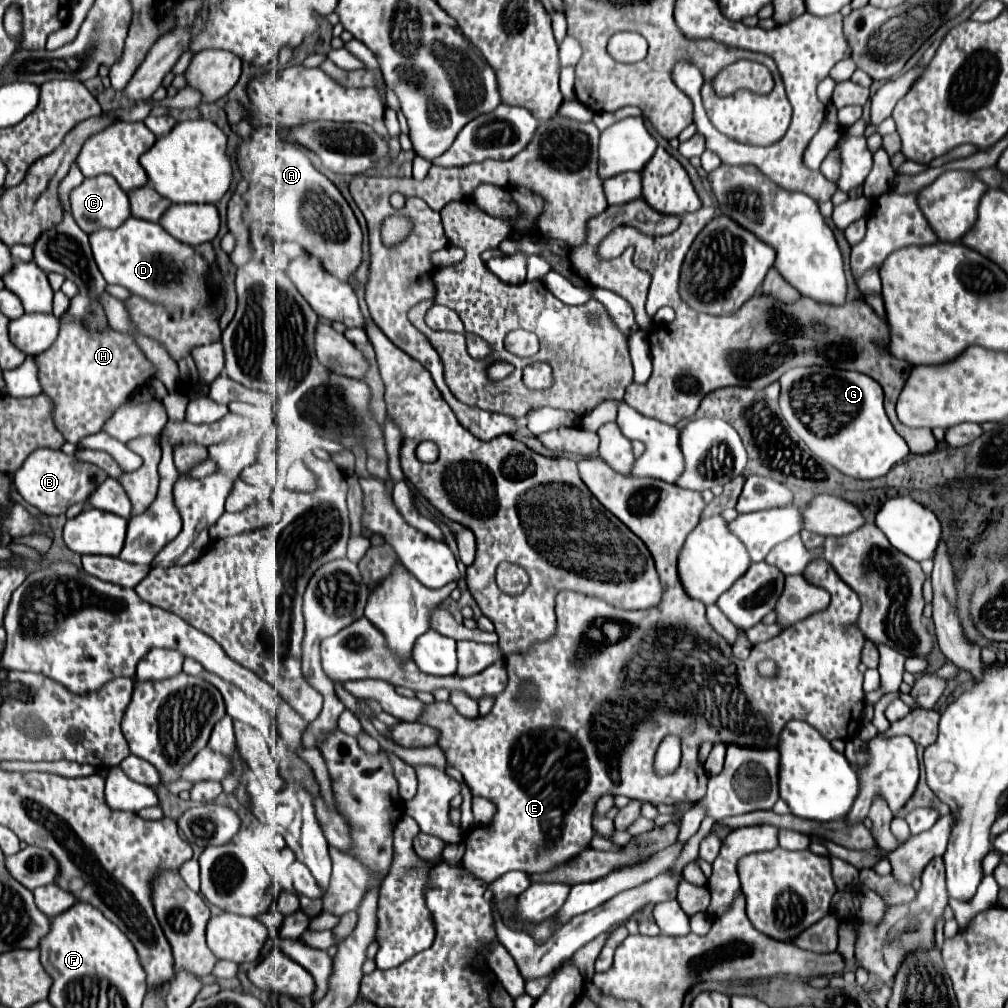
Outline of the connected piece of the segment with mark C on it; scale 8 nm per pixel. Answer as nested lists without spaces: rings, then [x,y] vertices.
[[[112,176],[84,178],[84,182],[70,192],[70,212],[76,220],[76,224],[86,234],[92,234],[102,228],[118,228],[118,226],[122,226],[122,222],[126,222],[132,216],[128,194],[118,186],[118,182]]]

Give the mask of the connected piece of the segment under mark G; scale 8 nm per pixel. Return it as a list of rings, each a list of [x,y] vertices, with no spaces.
[[[798,366],[788,370],[780,378],[780,410],[790,428],[796,430],[796,434],[828,464],[838,468],[842,474],[862,480],[872,480],[886,476],[894,464],[904,460],[910,450],[900,434],[896,434],[894,426],[890,424],[886,412],[884,412],[884,394],[876,380],[872,380],[866,374],[858,372],[846,372],[830,366]]]

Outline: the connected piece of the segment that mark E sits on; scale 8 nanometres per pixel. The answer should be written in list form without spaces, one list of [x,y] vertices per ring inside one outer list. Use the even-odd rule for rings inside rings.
[[[600,456],[580,460],[578,474],[598,502],[646,542],[658,564],[658,574],[664,578],[664,598],[656,608],[630,612],[592,596],[562,590],[555,598],[556,636],[546,644],[538,644],[530,654],[512,654],[506,658],[508,684],[506,690],[496,696],[490,714],[470,720],[462,718],[450,702],[426,706],[426,714],[422,714],[420,722],[428,722],[428,726],[440,730],[438,744],[446,752],[448,762],[462,772],[472,794],[490,798],[496,806],[496,814],[486,826],[474,826],[468,836],[464,834],[466,854],[462,866],[486,884],[492,884],[512,870],[544,874],[554,866],[580,856],[590,848],[590,840],[594,838],[592,814],[598,798],[606,794],[622,794],[650,804],[696,804],[706,790],[706,780],[702,770],[698,774],[696,762],[698,748],[706,740],[766,750],[778,746],[780,732],[790,720],[810,722],[826,740],[854,738],[862,720],[864,676],[858,666],[862,662],[866,636],[856,626],[860,618],[860,600],[854,590],[826,566],[826,562],[810,562],[804,576],[810,584],[830,592],[830,606],[824,612],[788,626],[776,638],[756,644],[754,660],[736,660],[728,640],[724,640],[706,620],[706,606],[686,594],[676,568],[682,544],[700,522],[704,510],[700,492],[682,490],[676,484],[656,478],[622,476]],[[604,622],[620,624],[622,632],[616,644],[606,642]],[[764,658],[772,658],[778,664],[778,676],[772,680],[760,678],[756,670],[756,664]],[[526,680],[536,686],[534,708],[522,708],[518,704],[520,682]],[[666,734],[682,738],[682,762],[674,774],[660,778],[654,774],[652,764],[656,748]]]

